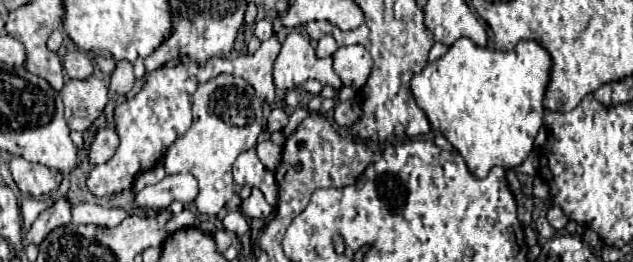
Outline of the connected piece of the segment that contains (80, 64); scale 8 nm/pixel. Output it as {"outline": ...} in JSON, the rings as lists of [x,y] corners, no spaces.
{"outline":[[[71,51],[63,59],[63,67],[71,79],[87,79],[93,75],[91,57],[83,51]]]}

